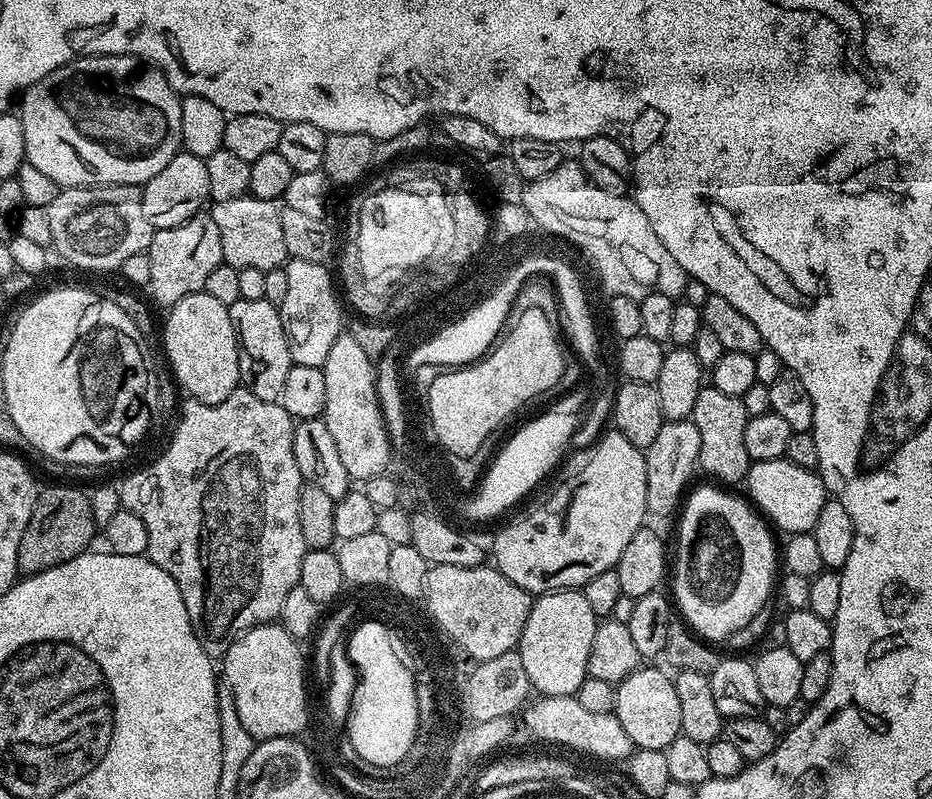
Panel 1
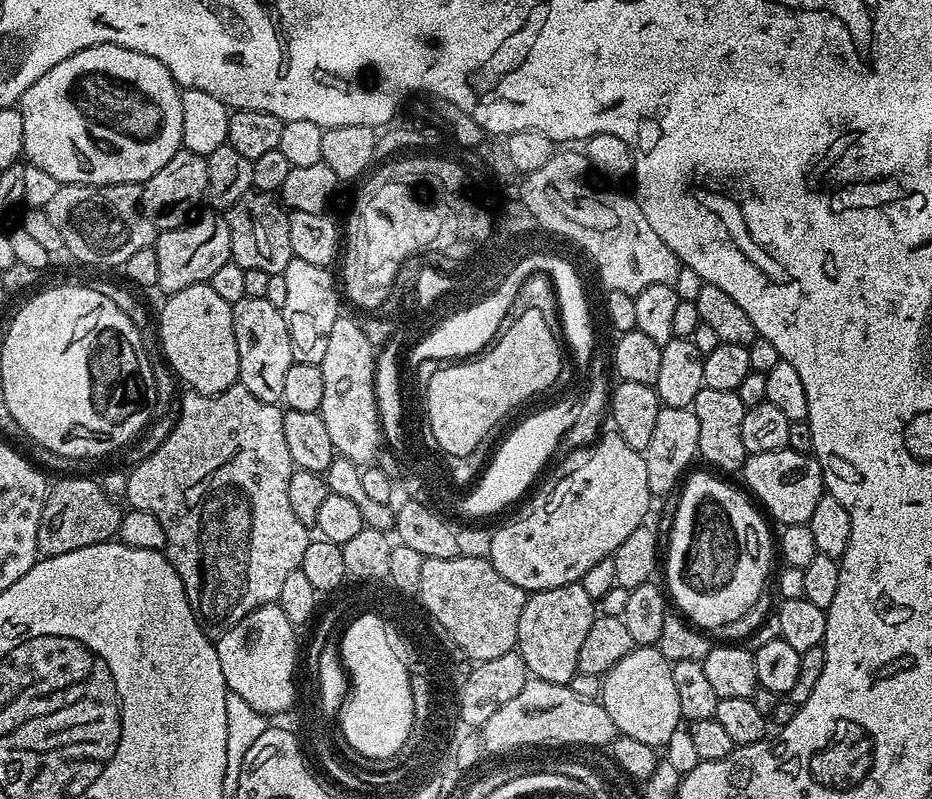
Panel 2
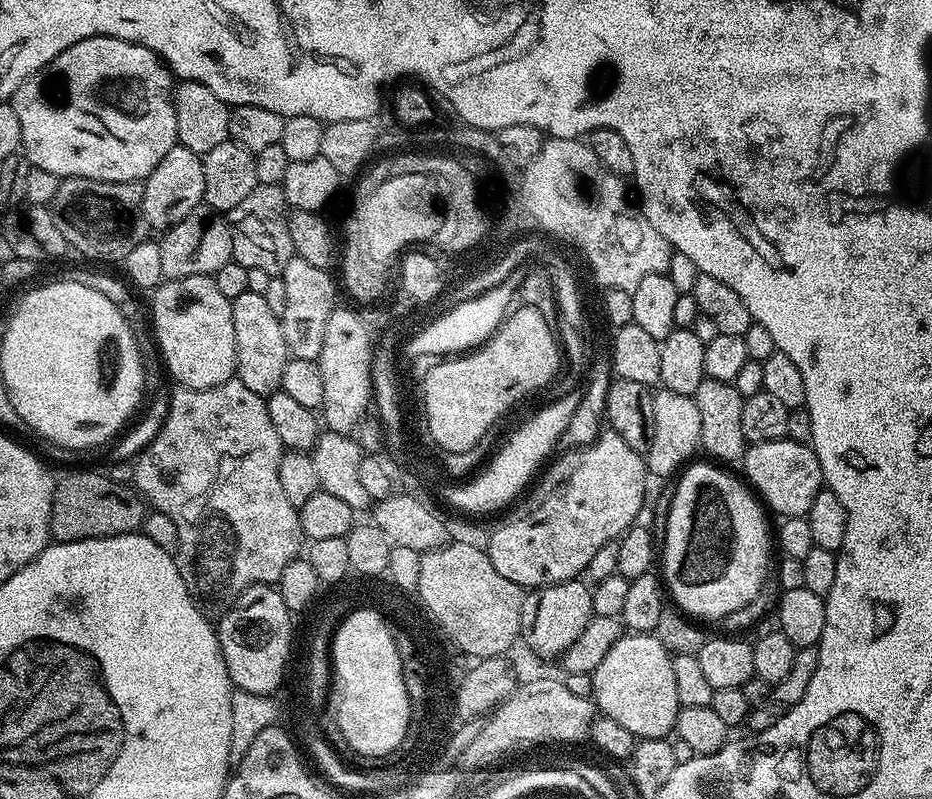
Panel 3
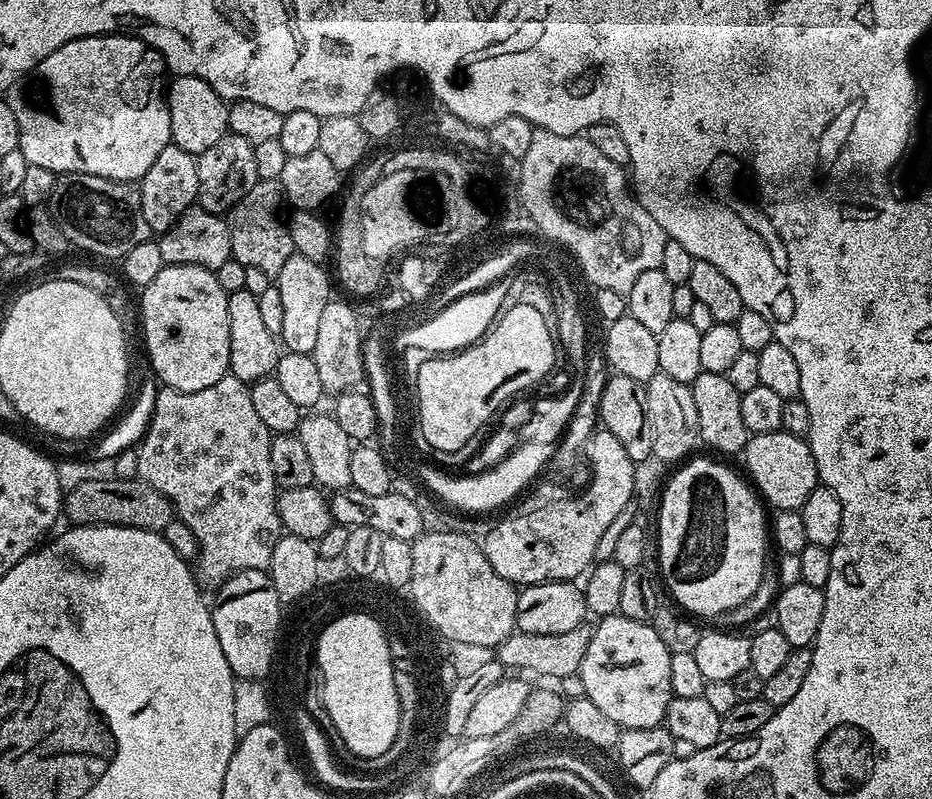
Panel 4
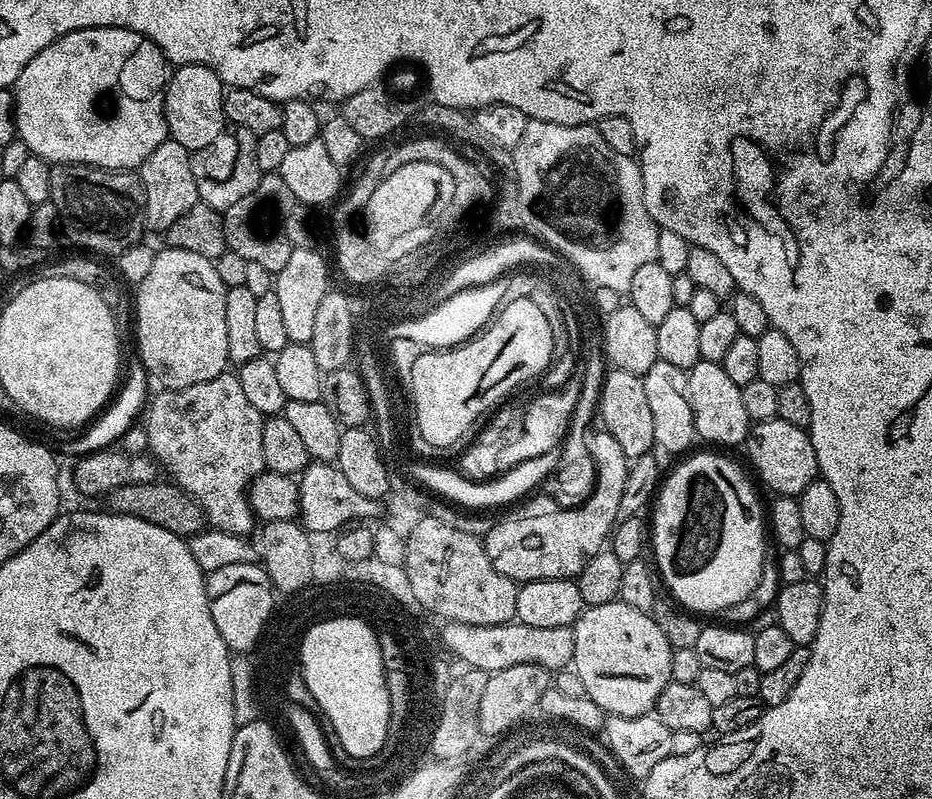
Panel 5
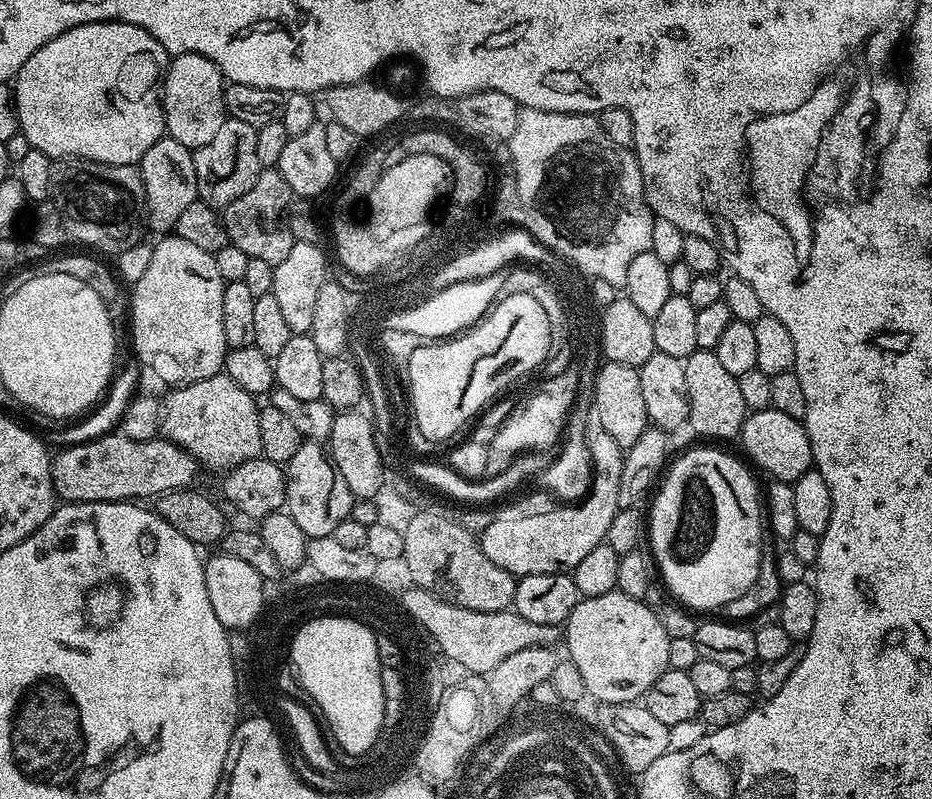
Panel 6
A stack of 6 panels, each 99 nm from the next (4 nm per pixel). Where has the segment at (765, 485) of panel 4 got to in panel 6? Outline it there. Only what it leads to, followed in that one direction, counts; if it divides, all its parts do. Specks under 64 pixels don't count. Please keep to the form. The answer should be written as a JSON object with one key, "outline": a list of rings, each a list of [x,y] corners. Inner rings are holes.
{"outline":[[[777,408],[749,411],[740,428],[738,440],[739,443],[744,443],[743,455],[753,465],[756,463],[768,478],[781,480],[783,484],[795,484],[798,478],[802,478],[802,474],[806,474],[813,467],[810,438],[803,423],[790,418],[790,414],[782,414],[782,410]]]}

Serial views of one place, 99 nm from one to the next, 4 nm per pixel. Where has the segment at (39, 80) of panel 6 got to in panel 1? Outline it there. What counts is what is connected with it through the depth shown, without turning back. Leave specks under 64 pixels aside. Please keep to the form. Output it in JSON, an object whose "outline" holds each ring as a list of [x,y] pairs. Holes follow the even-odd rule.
{"outline":[[[79,56],[69,64],[58,66],[58,70],[46,74],[46,78],[25,88],[22,99],[24,101],[21,102],[20,108],[18,107],[18,115],[22,122],[22,130],[26,134],[27,163],[38,166],[38,170],[42,170],[42,174],[46,174],[46,178],[50,178],[56,185],[64,188],[83,188],[101,184],[142,186],[147,180],[154,178],[154,174],[158,174],[158,170],[162,170],[162,166],[166,166],[166,162],[170,162],[170,158],[174,158],[174,154],[181,147],[181,97],[172,89],[170,82],[159,68],[141,60],[139,56]]]}

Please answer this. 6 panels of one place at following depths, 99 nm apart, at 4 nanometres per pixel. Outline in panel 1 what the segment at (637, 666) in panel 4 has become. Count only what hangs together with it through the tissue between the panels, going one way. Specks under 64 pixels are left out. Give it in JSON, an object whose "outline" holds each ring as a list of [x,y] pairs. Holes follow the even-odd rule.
{"outline":[[[641,666],[615,685],[614,715],[618,722],[622,722],[622,730],[630,734],[636,748],[664,750],[670,746],[670,742],[674,742],[676,736],[680,735],[682,718],[678,707],[678,693],[674,691],[673,677],[663,667],[661,668]]]}

